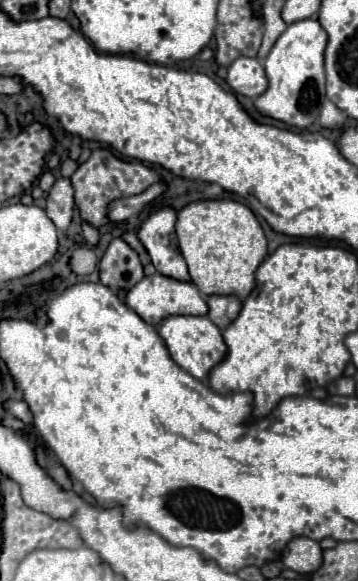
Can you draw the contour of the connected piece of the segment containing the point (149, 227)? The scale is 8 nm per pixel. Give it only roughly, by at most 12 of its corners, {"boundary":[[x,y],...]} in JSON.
{"boundary":[[160,209],[138,239],[158,273],[190,281],[180,255],[176,211]]}

